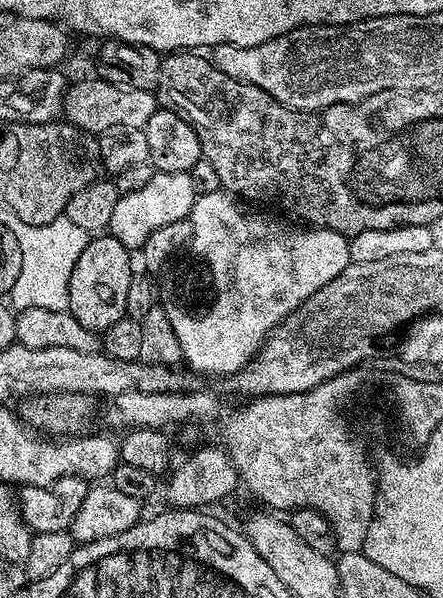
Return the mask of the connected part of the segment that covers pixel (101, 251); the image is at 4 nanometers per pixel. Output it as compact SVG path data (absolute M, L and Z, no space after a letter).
M103 233L85 245L67 286L67 306L73 317L85 325L85 329L102 333L109 325L117 325L126 316L125 300L128 298L129 281L133 274L132 252L111 234Z

